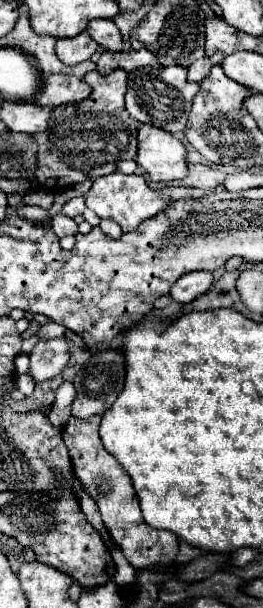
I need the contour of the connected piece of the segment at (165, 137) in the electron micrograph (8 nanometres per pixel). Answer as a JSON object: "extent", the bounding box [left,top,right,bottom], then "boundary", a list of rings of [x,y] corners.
{"extent":[136,125,188,181],"boundary":[[[140,125],[136,163],[152,181],[174,181],[188,175],[186,147],[172,133],[154,125]]]}

